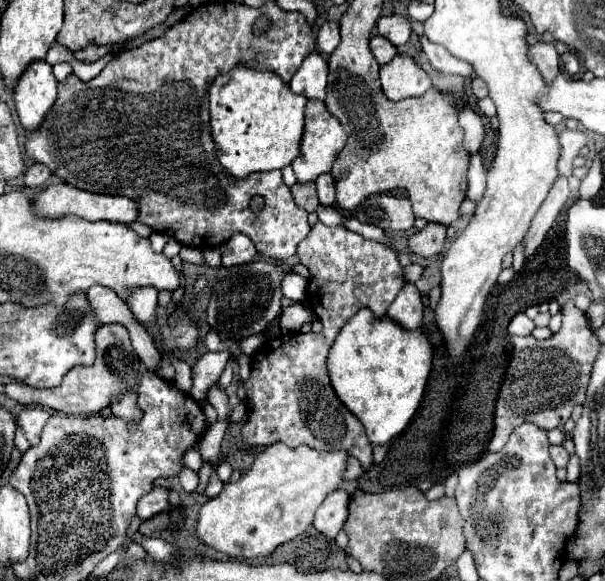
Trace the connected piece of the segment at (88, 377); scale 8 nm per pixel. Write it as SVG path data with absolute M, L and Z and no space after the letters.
M103 325L95 331L95 343L97 343L97 359L89 367L73 367L59 387L53 389L35 389L25 383L11 383L5 387L5 393L19 401L21 405L41 405L47 409L63 411L67 415L93 415L101 409L109 407L109 399L113 393L123 393L127 389L135 389L139 383L139 357L131 347L129 331L123 325Z

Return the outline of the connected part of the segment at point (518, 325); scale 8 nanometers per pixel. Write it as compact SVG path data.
M517 313L509 323L509 333L513 333L513 335L531 335L533 329L535 329L535 325L525 313Z

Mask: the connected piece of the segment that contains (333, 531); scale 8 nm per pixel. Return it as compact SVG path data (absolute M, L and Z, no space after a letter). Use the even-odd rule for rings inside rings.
M333 491L317 509L315 513L315 529L319 529L325 537L335 539L337 533L343 529L349 515L349 493L347 491Z

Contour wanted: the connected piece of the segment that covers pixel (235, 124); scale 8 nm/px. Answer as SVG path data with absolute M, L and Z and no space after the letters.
M237 67L213 81L209 103L217 159L235 179L245 179L259 171L283 169L299 155L307 99L291 93L289 85L279 75Z

